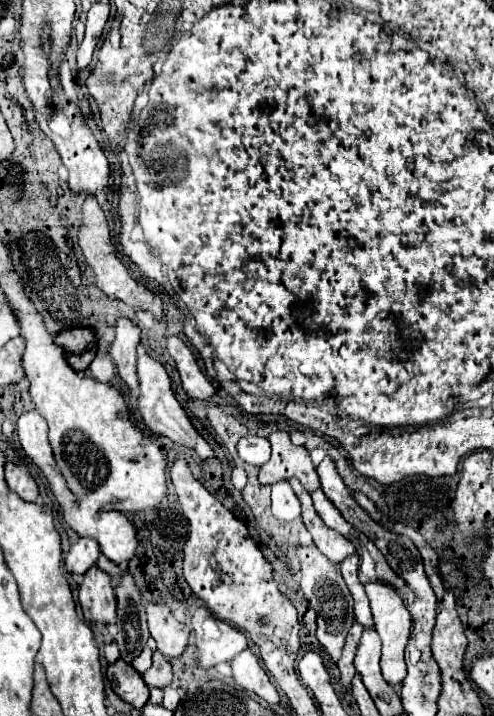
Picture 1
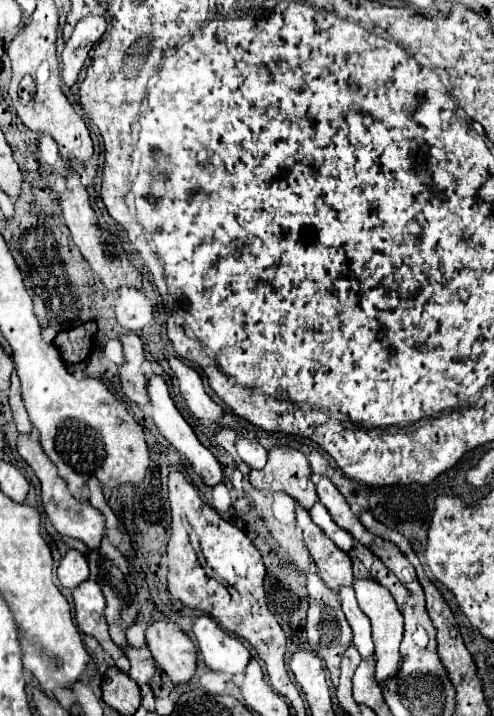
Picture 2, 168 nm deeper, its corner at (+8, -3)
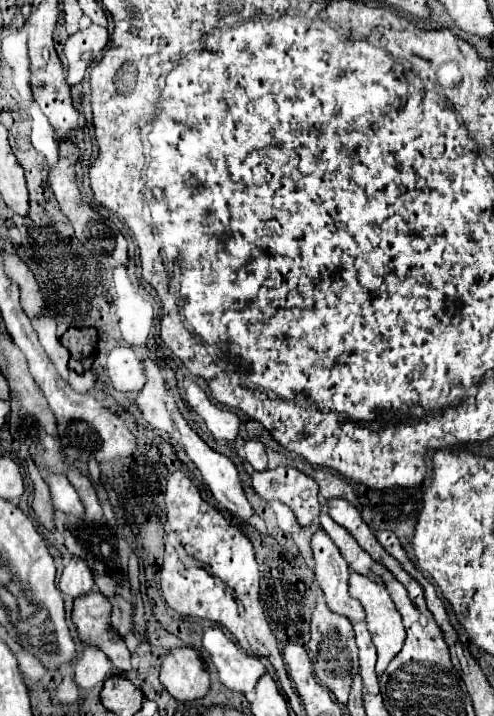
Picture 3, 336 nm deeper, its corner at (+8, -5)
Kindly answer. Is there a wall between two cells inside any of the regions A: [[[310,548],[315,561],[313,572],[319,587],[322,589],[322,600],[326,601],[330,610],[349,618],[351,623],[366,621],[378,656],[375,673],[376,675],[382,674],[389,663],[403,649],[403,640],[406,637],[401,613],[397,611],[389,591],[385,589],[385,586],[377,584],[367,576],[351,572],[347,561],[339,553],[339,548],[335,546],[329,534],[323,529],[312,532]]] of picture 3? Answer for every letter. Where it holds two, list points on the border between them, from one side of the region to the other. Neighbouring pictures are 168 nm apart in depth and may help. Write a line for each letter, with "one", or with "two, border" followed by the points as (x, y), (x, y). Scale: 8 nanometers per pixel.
A: two, border (351, 572), (348, 577), (347, 588), (349, 593), (361, 604), (365, 619)

